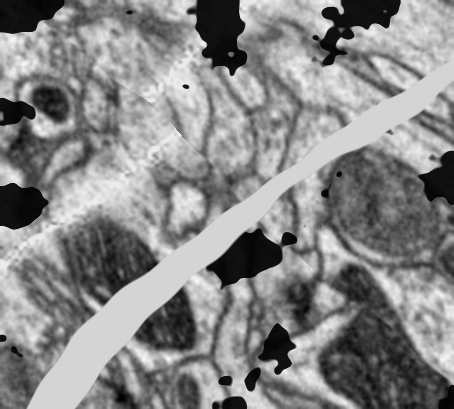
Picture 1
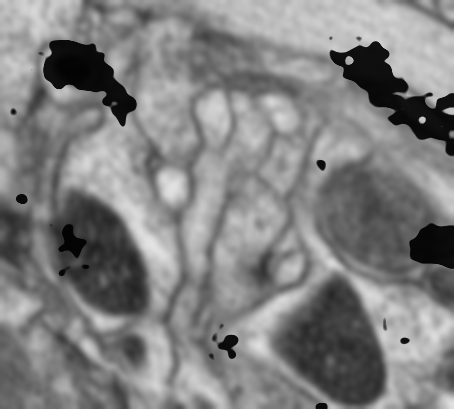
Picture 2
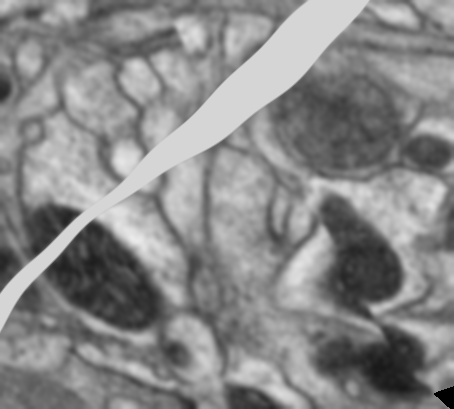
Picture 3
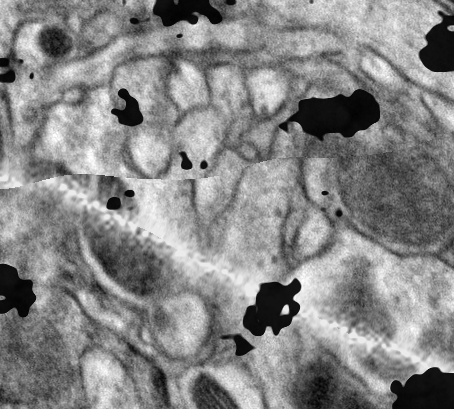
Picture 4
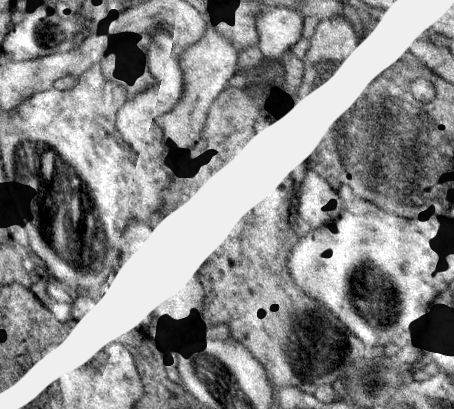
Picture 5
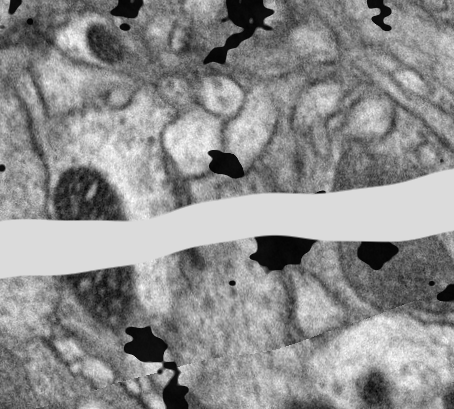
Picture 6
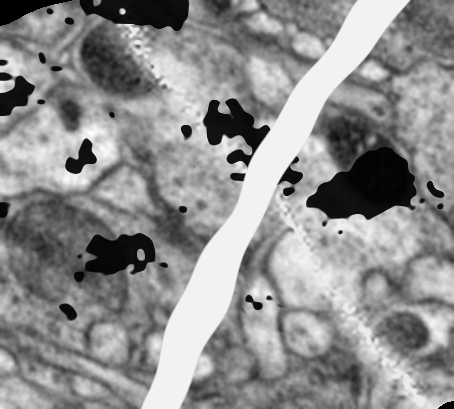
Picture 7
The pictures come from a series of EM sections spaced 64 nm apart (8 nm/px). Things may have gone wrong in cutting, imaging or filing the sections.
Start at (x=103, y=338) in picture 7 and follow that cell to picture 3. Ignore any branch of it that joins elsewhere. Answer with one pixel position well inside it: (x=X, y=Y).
(x=243, y=33)

